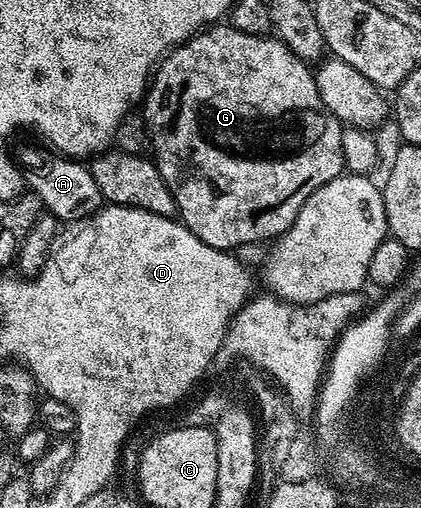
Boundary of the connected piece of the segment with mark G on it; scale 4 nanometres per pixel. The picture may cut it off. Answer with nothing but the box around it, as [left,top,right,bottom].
[143,22,345,250]

